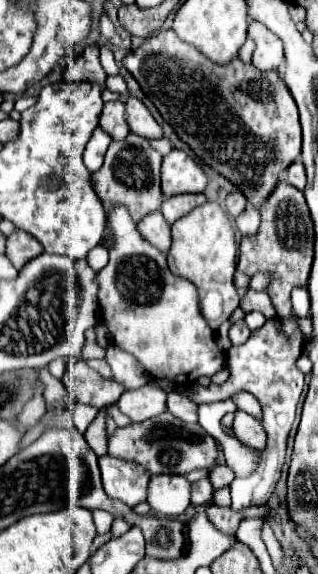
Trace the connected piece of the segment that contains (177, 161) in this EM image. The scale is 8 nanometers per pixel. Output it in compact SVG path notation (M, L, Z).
M173 148L163 158L161 190L167 198L185 192L203 192L205 186L207 186L207 176L203 168L187 152Z

